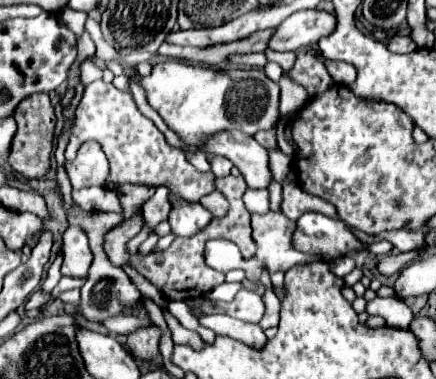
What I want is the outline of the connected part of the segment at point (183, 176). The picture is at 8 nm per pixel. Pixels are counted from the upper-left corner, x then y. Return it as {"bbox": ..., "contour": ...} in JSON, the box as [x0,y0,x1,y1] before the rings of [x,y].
{"bbox":[64,79,214,201],"contour":[[[102,79],[86,85],[84,89],[84,97],[76,109],[68,147],[64,151],[66,161],[76,157],[76,147],[80,147],[84,139],[96,139],[108,157],[110,173],[106,177],[106,189],[118,189],[124,183],[148,187],[164,185],[172,195],[180,195],[184,201],[198,201],[202,195],[214,191],[214,175],[210,171],[196,171],[186,159],[184,151],[168,145],[166,137],[154,127],[154,123],[136,109],[130,93],[118,91],[112,83],[104,83]]]}

